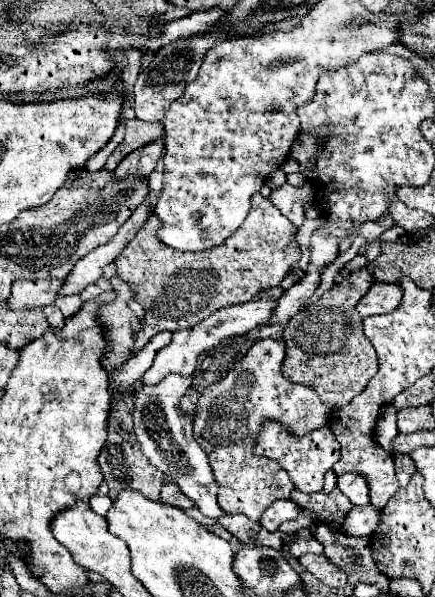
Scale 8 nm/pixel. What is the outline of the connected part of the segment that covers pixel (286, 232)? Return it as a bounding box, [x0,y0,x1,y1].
[116,193,300,351]

